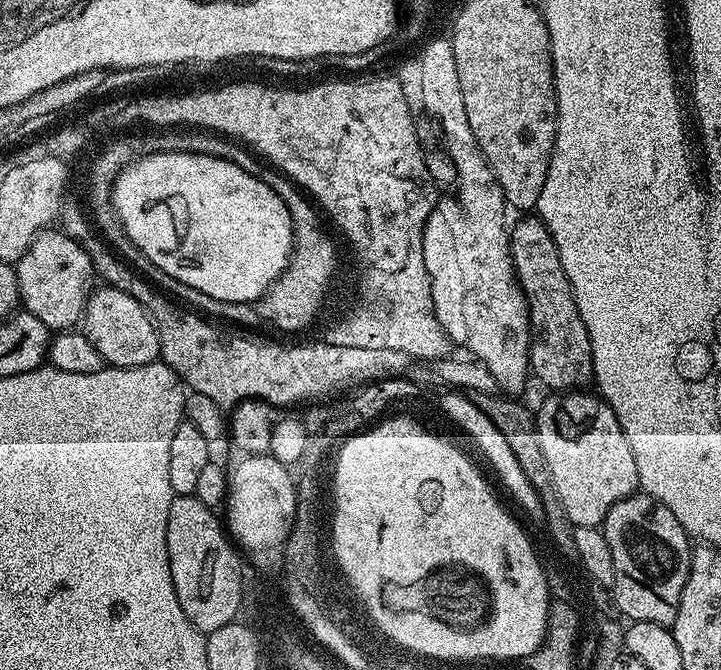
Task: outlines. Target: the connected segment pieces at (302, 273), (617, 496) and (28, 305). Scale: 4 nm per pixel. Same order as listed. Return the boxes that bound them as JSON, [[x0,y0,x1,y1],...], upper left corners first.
[[167,130,336,300],[534,390,640,528],[15,230,94,330]]

